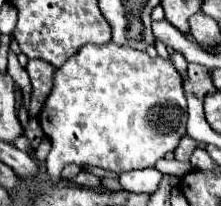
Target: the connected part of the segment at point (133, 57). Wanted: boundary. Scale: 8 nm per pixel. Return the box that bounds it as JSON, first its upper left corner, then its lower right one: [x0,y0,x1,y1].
[38,42,188,182]

